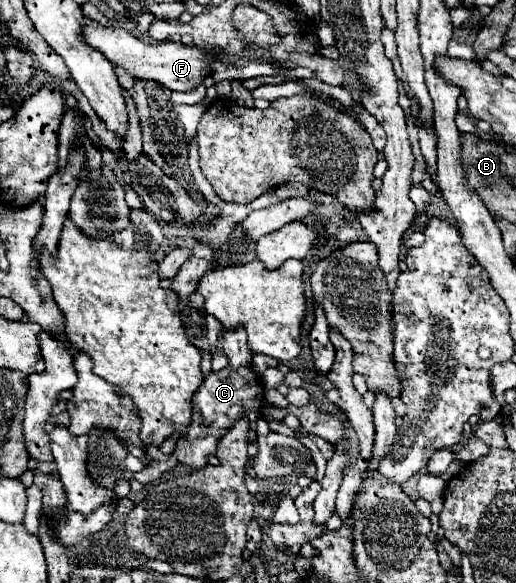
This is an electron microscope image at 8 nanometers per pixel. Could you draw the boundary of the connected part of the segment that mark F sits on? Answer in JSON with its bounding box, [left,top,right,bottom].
[84,20,226,92]

